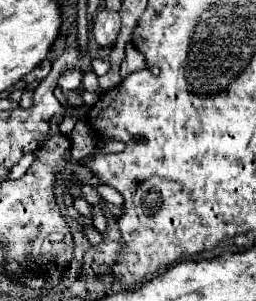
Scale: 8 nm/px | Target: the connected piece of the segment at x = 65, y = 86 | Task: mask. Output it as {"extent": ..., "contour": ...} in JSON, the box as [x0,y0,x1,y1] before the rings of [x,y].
{"extent":[57,71,81,91],"contour":[[[69,71],[69,73],[63,73],[59,77],[59,83],[57,83],[63,91],[75,91],[81,87],[81,73],[79,71]]]}

